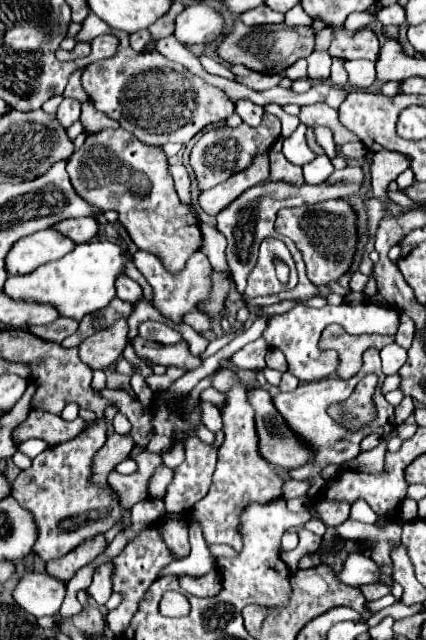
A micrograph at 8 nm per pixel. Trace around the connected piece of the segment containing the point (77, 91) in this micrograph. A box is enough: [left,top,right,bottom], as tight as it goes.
[64,71,88,103]

